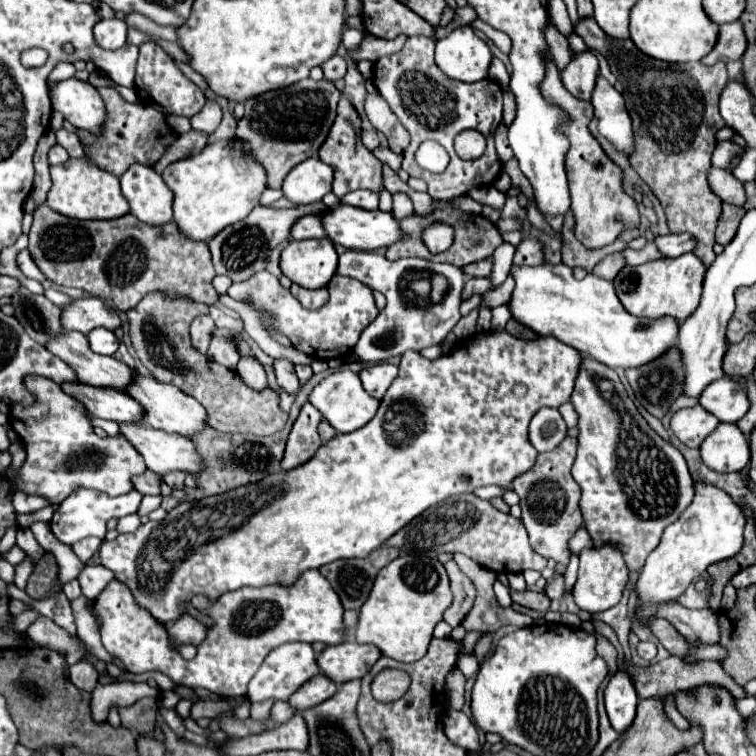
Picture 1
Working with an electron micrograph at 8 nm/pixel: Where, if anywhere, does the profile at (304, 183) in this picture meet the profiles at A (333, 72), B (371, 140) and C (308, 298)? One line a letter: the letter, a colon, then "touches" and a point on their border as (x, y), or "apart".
A: apart
B: apart
C: apart

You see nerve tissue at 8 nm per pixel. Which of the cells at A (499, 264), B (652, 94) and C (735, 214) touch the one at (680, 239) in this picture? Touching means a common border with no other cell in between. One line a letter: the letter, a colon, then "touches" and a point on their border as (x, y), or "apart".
A: apart
B: touches (687, 232)
C: apart

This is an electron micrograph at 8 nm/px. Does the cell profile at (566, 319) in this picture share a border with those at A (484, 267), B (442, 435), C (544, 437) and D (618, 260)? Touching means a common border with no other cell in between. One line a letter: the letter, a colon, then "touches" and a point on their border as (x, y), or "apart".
A: apart
B: touches (562, 342)
C: apart
D: touches (601, 277)

